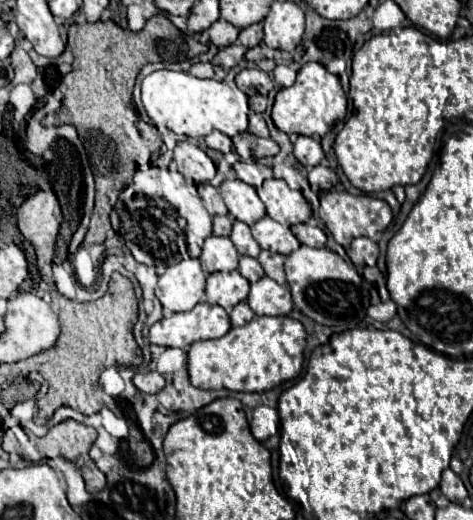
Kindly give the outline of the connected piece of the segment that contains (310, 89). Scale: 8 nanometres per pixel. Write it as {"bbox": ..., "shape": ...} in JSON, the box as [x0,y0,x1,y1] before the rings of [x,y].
{"bbox":[272,63,347,137],"shape":[[[306,63],[300,71],[298,71],[298,77],[296,77],[296,83],[288,89],[280,89],[278,95],[276,95],[276,101],[274,101],[274,107],[272,107],[272,121],[274,125],[284,131],[284,133],[296,133],[296,135],[318,135],[318,137],[324,137],[326,133],[331,129],[334,123],[342,121],[347,111],[347,97],[344,91],[342,91],[342,85],[338,81],[336,75],[332,75],[324,65],[320,63]]]}

